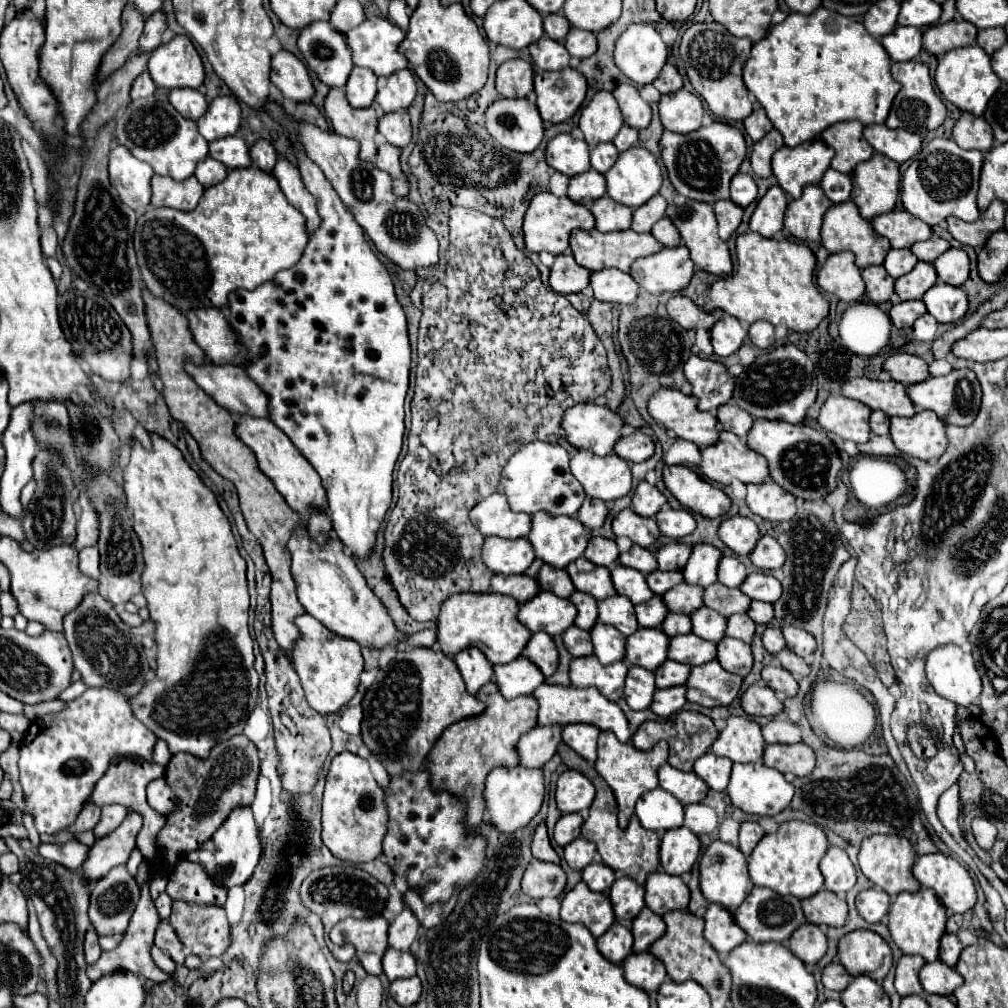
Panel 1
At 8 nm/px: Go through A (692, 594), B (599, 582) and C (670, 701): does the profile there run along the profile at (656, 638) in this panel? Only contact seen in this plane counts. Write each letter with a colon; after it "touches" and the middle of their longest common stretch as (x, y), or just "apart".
A: apart
B: apart
C: apart

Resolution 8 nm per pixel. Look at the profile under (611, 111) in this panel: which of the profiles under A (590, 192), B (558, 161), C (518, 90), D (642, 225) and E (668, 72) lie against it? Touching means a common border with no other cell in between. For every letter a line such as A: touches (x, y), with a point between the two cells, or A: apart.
A: apart
B: touches (585, 141)
C: apart
D: apart
E: apart

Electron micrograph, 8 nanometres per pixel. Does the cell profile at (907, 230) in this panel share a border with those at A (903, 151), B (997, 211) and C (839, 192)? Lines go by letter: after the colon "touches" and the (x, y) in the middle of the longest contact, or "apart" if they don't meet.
A: apart
B: apart
C: apart

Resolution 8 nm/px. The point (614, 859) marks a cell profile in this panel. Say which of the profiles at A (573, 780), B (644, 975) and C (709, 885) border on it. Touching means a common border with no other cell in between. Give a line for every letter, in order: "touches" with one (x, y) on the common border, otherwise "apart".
A: touches (589, 780)
B: apart
C: apart

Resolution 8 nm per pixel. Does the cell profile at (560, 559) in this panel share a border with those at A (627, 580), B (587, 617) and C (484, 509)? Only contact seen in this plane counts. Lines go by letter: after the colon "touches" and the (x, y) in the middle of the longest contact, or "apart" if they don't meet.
A: apart
B: apart
C: touches (529, 526)

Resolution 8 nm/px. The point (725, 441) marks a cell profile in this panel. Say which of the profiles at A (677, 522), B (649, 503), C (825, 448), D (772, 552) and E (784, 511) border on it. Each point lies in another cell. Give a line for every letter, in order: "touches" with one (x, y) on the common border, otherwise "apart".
A: apart
B: apart
C: touches (760, 455)
D: apart
E: touches (758, 483)

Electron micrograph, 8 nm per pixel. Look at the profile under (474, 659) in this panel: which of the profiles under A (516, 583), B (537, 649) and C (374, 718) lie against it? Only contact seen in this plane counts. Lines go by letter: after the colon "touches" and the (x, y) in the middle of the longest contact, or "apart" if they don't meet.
A: apart
B: apart
C: touches (462, 678)

